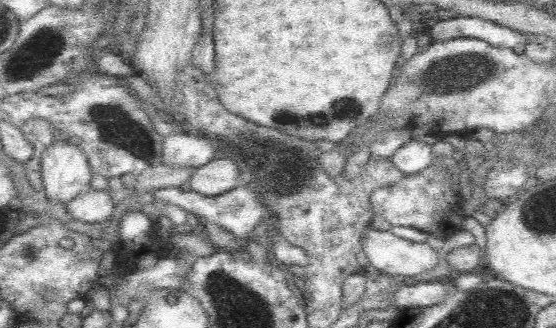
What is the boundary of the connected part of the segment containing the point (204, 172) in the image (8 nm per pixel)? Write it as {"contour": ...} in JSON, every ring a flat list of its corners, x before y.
{"contour":[[214,157,209,163,196,167,189,177,191,190,200,195,215,196,232,191,240,187,237,183,241,173,237,165,229,159,217,159]]}

